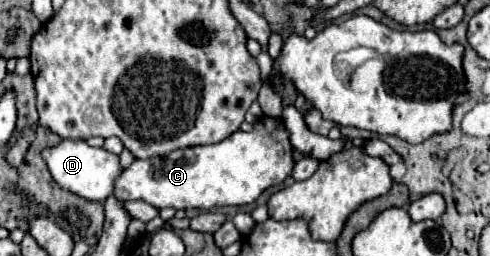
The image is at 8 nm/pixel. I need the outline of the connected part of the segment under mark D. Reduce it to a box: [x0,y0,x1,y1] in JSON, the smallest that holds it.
[42,139,122,203]

